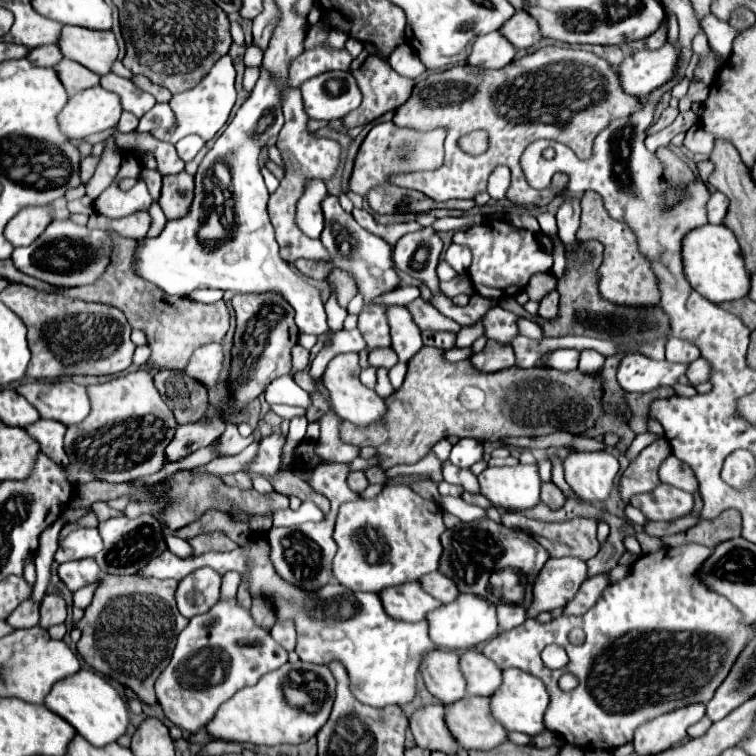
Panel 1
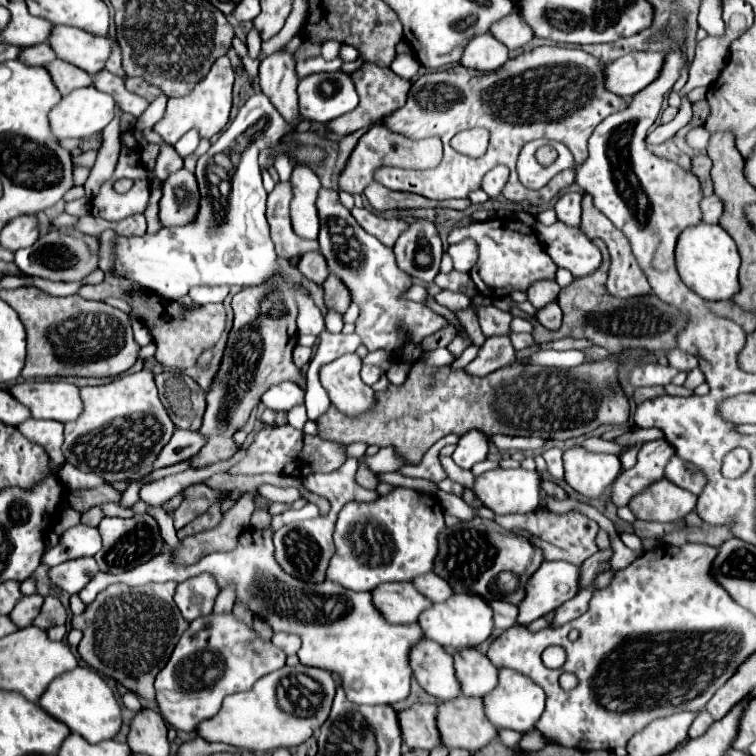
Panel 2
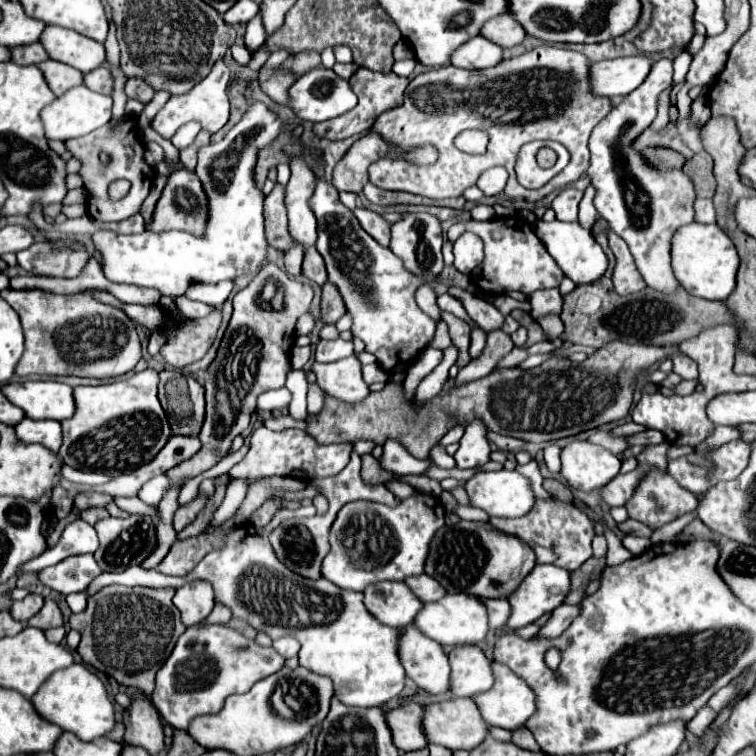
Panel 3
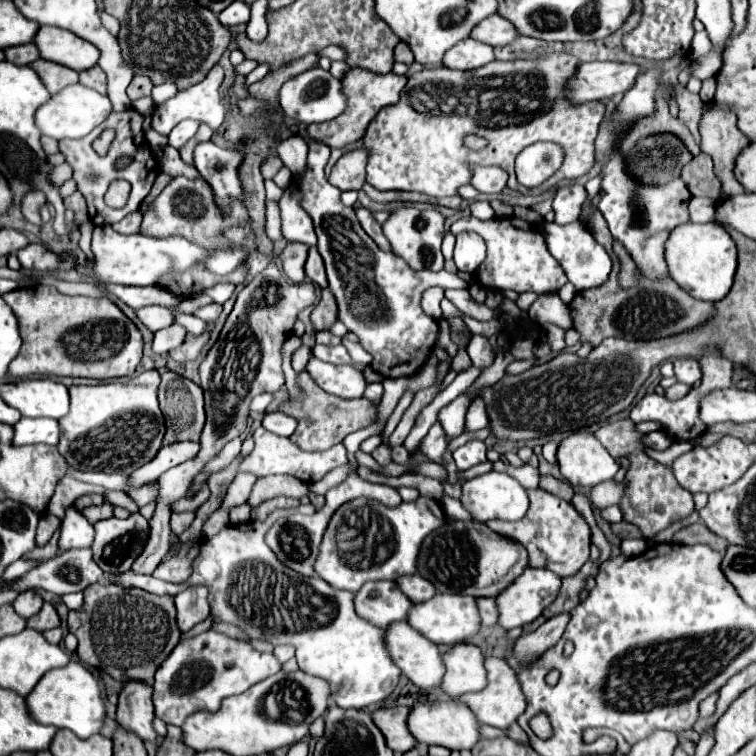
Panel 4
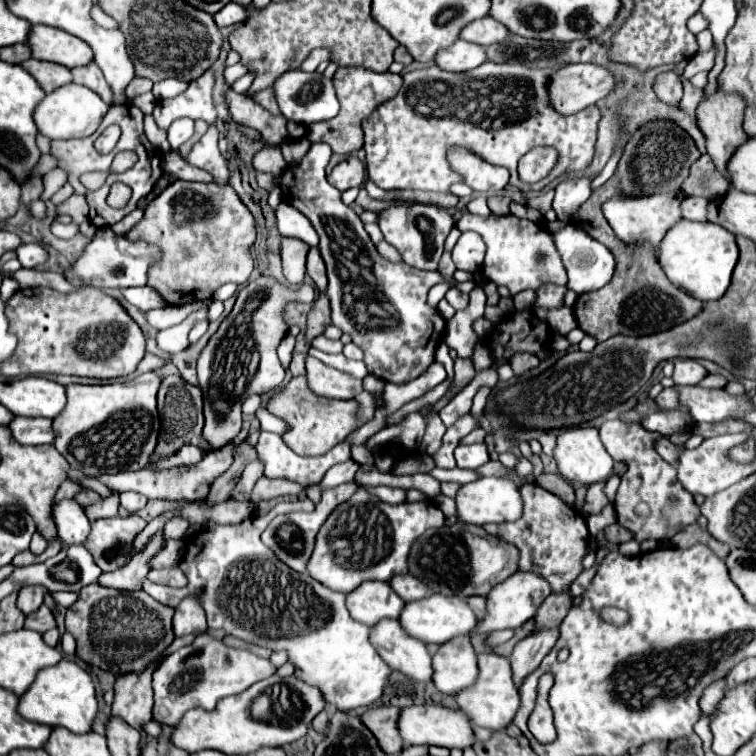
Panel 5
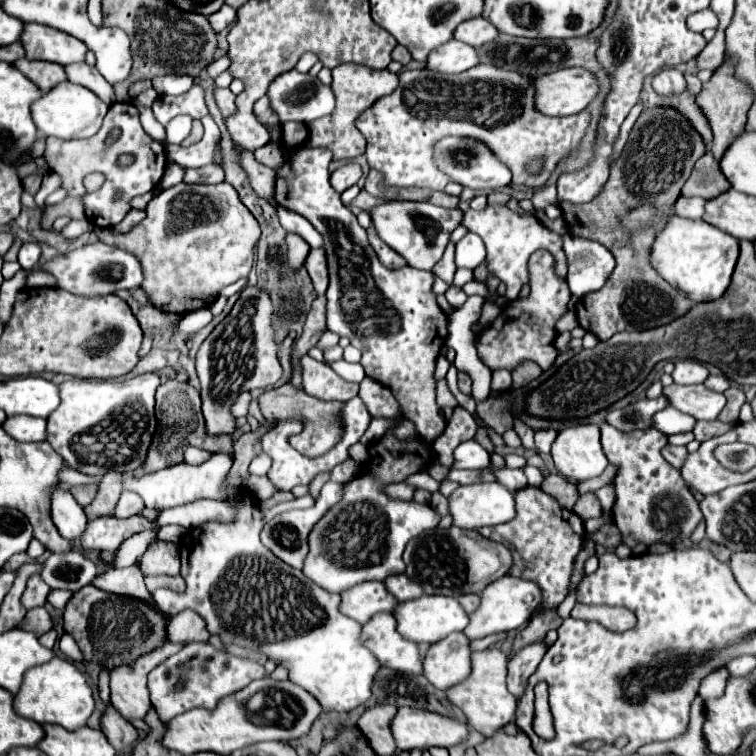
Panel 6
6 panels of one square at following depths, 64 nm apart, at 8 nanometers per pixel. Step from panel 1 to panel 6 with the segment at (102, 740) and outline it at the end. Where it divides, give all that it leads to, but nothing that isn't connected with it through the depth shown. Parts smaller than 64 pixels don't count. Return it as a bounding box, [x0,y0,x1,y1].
[14,656,94,730]

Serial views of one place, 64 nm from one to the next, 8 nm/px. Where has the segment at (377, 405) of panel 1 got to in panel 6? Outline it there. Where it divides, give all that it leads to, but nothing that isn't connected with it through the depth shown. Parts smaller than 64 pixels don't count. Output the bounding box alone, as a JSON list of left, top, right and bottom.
[300,356,358,402]

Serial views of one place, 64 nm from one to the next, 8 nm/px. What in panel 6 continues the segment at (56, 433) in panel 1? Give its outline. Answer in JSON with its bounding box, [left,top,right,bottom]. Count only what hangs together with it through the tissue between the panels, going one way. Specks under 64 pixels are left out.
[2,416,46,442]

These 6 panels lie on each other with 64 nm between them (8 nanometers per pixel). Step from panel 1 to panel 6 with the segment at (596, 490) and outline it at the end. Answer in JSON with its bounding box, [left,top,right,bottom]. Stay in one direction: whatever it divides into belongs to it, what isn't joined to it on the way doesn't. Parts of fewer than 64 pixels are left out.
[552,423,608,482]

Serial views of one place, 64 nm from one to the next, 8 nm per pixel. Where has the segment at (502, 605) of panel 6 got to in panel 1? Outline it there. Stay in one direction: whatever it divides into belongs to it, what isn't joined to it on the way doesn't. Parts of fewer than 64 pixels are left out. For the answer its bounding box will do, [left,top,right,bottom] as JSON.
[526,558,586,618]

